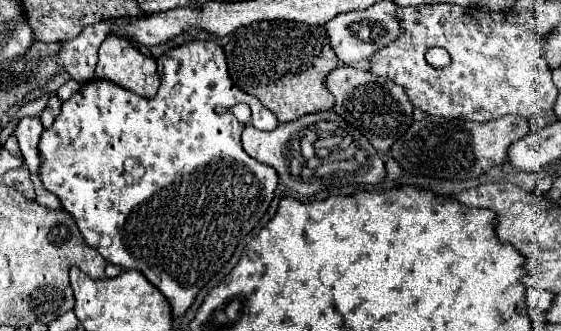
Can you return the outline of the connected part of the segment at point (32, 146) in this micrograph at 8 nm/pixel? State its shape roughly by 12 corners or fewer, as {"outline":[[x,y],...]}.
{"outline":[[40,118],[16,126],[20,152],[32,174],[40,172]]}

